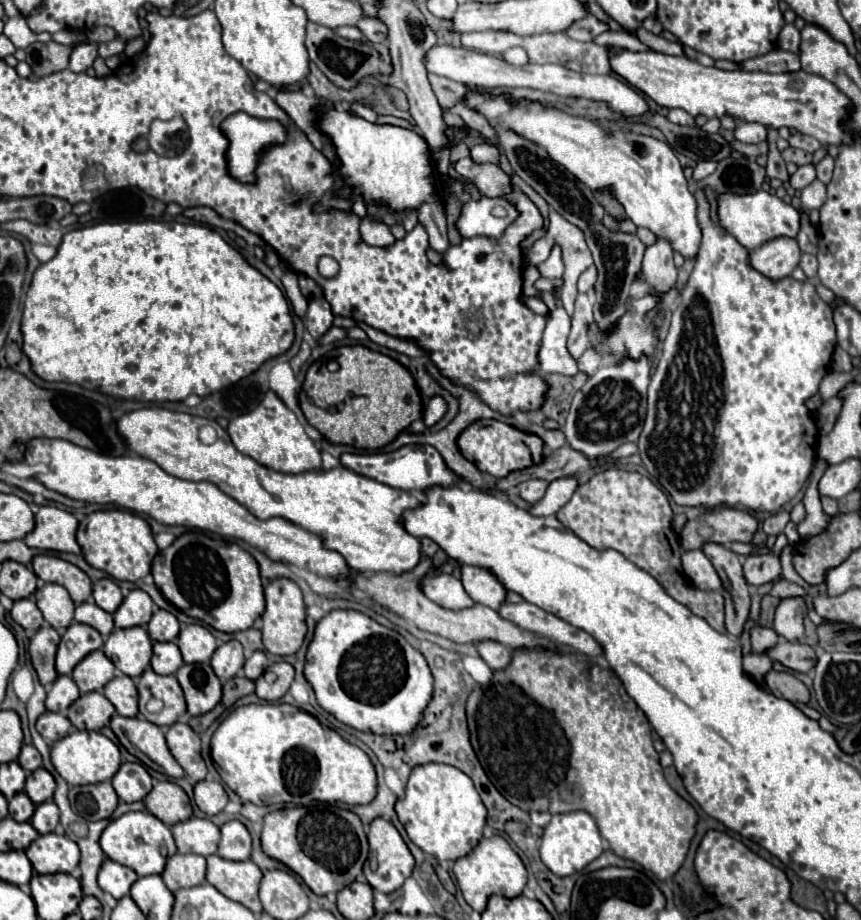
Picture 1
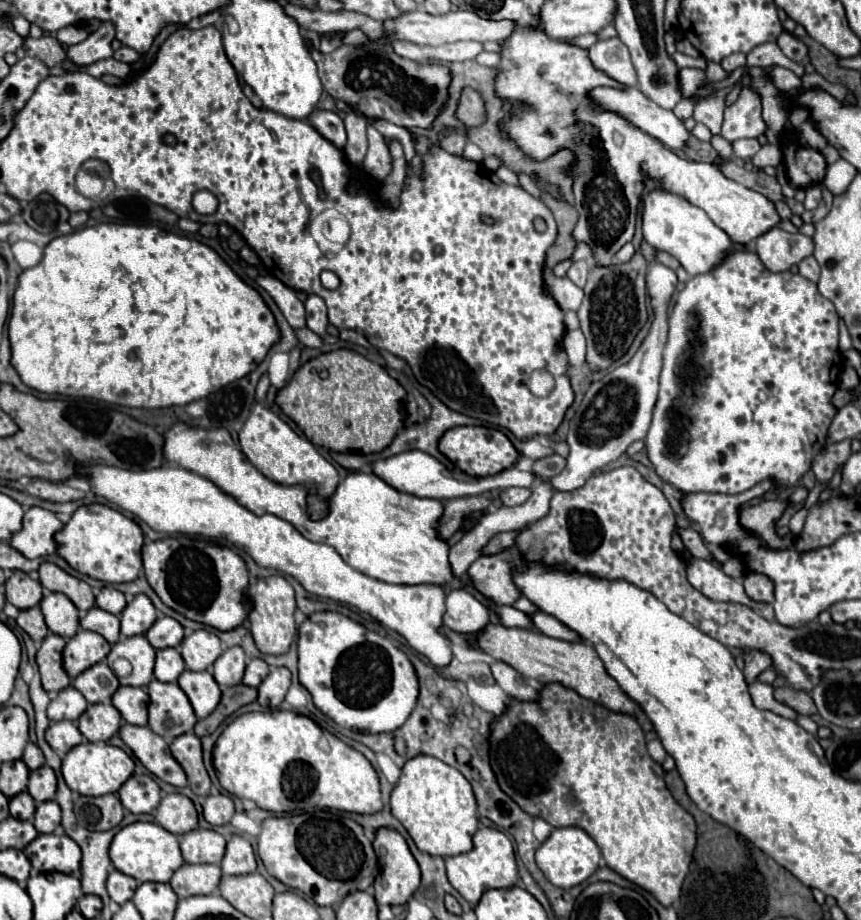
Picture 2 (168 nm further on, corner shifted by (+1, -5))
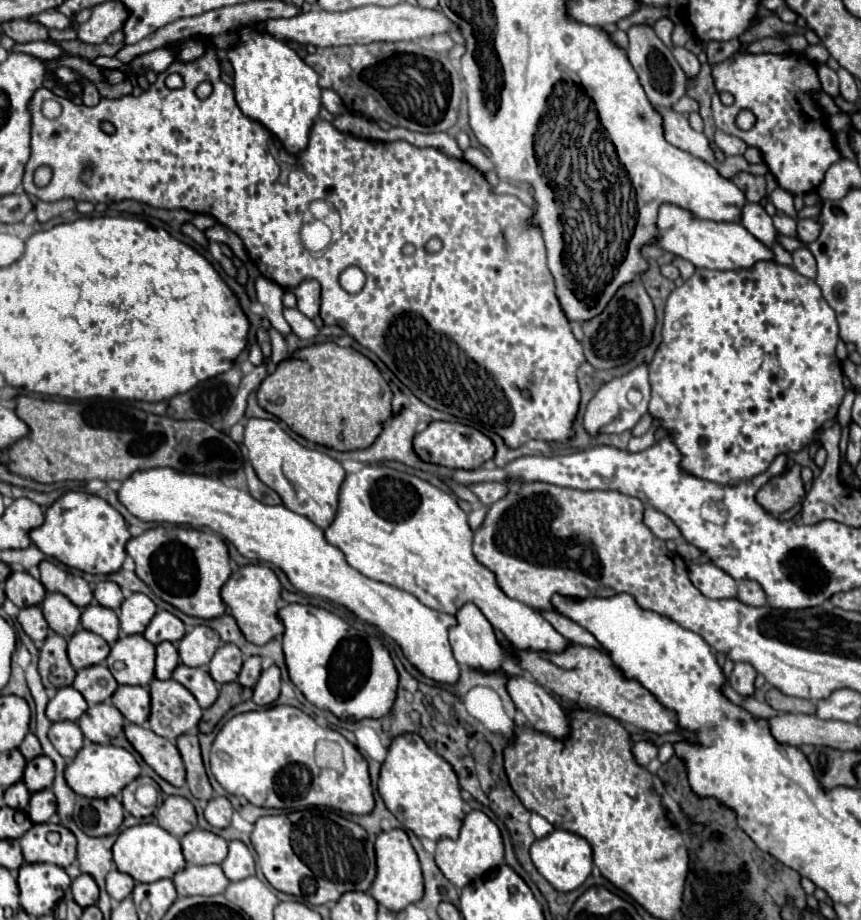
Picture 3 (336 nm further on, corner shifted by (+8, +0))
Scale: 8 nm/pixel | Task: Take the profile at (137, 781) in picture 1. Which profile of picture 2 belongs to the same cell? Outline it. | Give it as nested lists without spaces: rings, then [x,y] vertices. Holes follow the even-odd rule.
[[[131,775],[117,791],[123,807],[131,813],[149,813],[157,807],[159,785],[149,775]]]

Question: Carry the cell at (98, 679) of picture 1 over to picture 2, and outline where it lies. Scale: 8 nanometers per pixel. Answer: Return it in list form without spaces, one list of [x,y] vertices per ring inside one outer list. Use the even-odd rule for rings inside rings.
[[[101,661],[79,673],[73,679],[73,687],[79,689],[89,703],[103,703],[109,701],[111,695],[117,691],[119,681],[115,673],[109,669],[109,665]]]

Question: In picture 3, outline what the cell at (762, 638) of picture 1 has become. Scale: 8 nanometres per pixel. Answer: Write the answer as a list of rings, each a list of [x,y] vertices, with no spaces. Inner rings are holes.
[[[738,662],[734,664],[734,670],[728,678],[728,684],[744,698],[752,698],[754,696],[754,678],[756,678],[756,670],[746,664],[746,662]]]

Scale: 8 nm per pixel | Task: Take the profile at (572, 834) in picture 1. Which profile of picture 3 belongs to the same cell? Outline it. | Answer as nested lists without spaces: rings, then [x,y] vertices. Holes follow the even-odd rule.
[[[554,830],[552,834],[548,834],[546,838],[540,838],[532,844],[530,848],[530,856],[534,866],[538,868],[538,872],[558,890],[558,892],[572,892],[578,886],[584,884],[584,880],[590,876],[592,872],[592,848],[590,844],[574,834],[574,832],[566,832],[566,830]]]

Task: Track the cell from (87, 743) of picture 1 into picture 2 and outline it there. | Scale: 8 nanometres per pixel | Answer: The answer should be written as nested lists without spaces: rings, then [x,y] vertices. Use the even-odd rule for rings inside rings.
[[[83,741],[75,745],[65,757],[61,765],[63,779],[67,787],[79,795],[105,795],[105,793],[117,793],[117,789],[133,775],[133,759],[119,747],[107,745],[107,743],[89,743]]]

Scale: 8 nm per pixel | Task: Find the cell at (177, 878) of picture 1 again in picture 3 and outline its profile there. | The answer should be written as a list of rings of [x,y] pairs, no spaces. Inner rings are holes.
[[[212,864],[212,866],[186,866],[182,872],[174,876],[174,884],[178,890],[178,896],[214,896],[222,894],[230,880],[224,876],[222,868]]]

